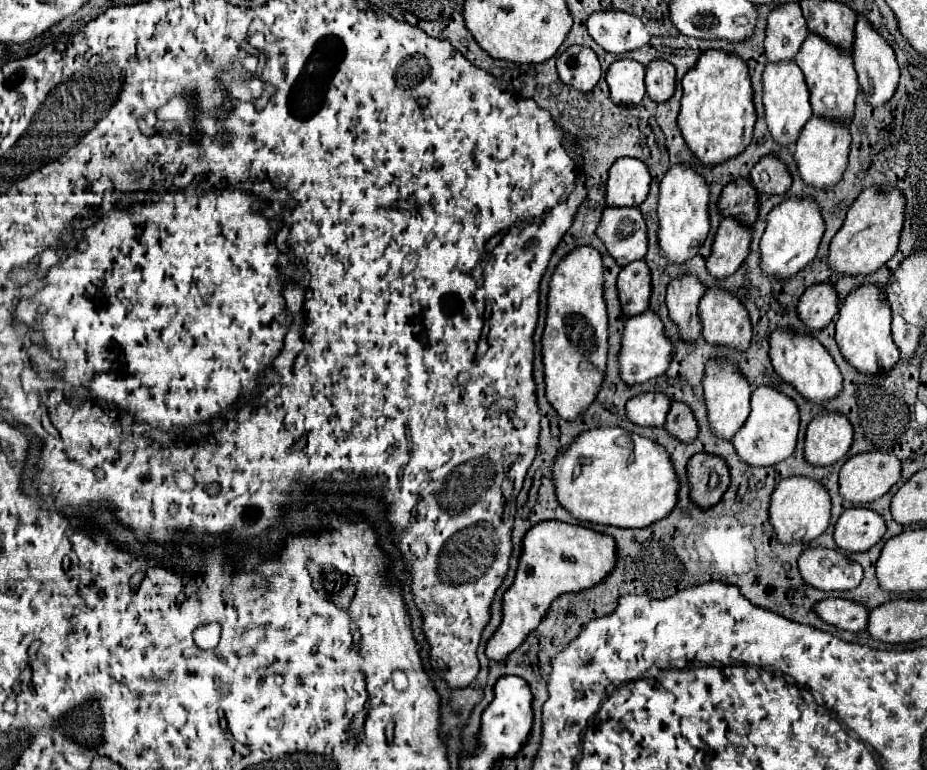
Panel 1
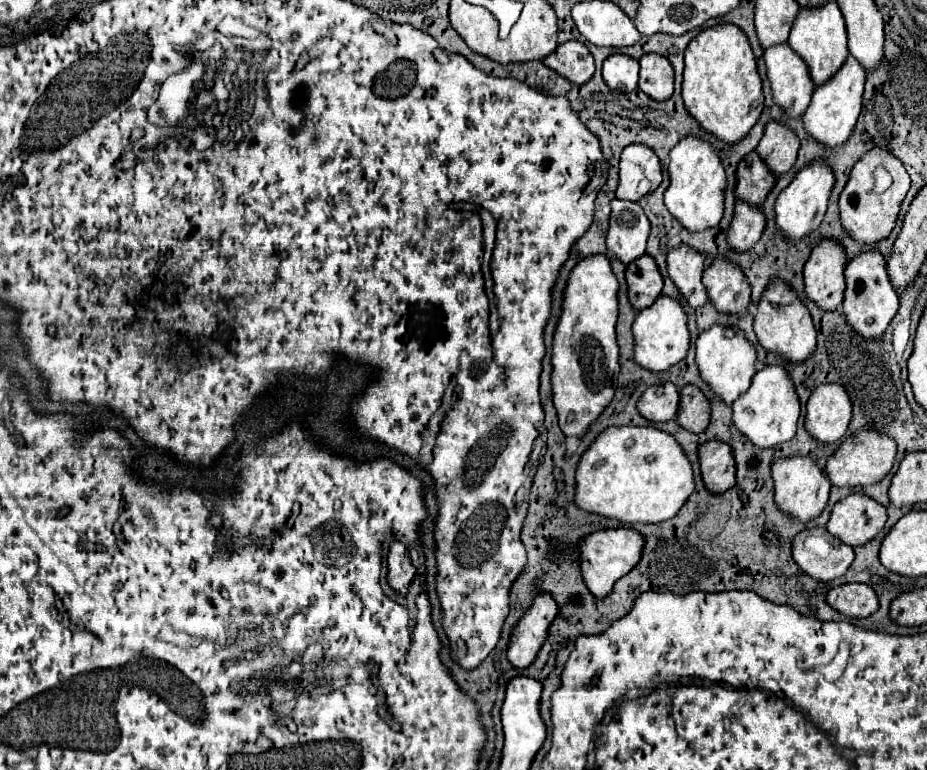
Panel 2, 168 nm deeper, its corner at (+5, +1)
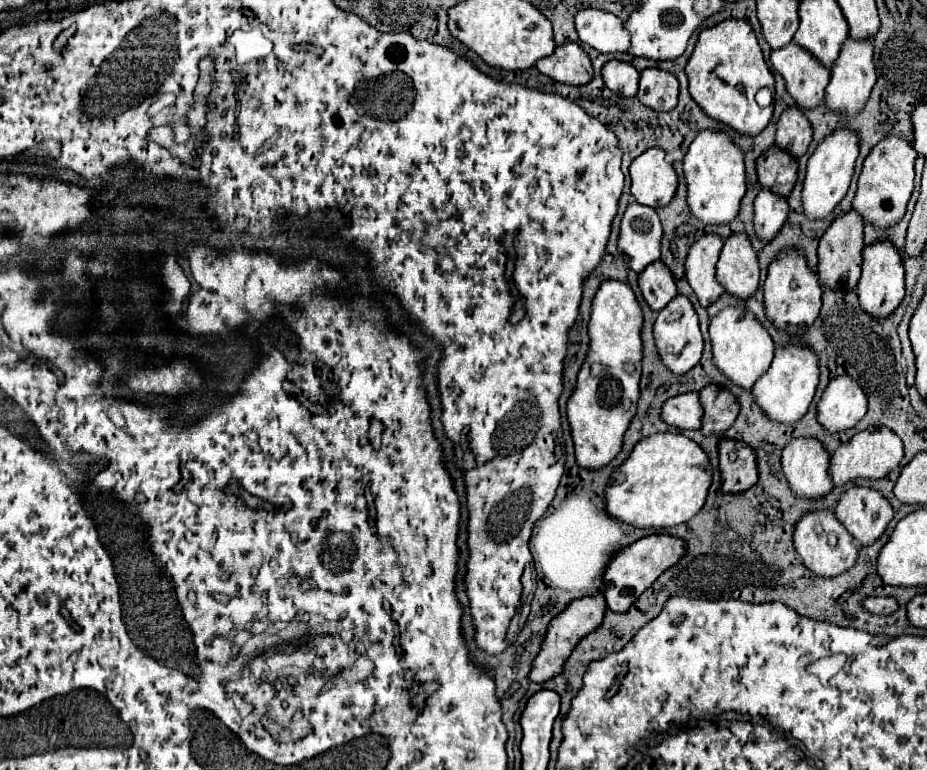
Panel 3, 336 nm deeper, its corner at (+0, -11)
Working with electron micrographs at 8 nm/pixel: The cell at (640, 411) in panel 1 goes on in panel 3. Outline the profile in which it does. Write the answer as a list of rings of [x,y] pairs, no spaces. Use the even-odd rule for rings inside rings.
[[[696,392],[674,396],[662,408],[662,420],[682,430],[698,430],[702,424],[702,416],[704,410]]]

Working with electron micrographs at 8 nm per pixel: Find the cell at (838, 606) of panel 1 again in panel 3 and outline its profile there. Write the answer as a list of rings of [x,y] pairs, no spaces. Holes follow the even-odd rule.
[[[878,596],[864,600],[864,608],[872,614],[892,614],[898,610],[898,600],[892,596]]]

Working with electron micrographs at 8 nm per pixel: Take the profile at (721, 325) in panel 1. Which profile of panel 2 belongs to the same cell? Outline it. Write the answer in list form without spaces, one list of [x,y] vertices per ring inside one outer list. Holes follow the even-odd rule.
[[[715,260],[703,272],[703,286],[717,312],[743,316],[751,304],[751,288],[743,272],[727,260]]]

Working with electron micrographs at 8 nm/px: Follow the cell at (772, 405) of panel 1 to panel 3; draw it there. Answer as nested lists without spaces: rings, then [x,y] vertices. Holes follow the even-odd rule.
[[[790,344],[790,346],[778,346],[774,352],[774,360],[768,368],[768,372],[762,374],[762,380],[752,388],[756,396],[756,404],[772,418],[782,424],[794,424],[800,420],[818,388],[820,382],[820,370],[818,370],[818,356],[810,346],[804,344]]]

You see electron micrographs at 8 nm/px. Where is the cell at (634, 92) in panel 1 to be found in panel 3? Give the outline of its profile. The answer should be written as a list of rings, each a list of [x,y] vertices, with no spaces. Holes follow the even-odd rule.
[[[608,60],[602,66],[602,80],[618,96],[636,96],[640,72],[628,62]]]

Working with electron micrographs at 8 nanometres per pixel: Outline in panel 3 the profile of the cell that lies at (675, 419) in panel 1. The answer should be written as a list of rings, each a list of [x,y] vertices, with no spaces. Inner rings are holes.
[[[708,384],[700,390],[700,402],[704,406],[704,434],[724,434],[740,412],[736,396],[716,384]]]

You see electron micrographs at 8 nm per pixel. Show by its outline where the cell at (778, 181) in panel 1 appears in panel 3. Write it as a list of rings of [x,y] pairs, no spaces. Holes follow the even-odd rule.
[[[798,106],[782,112],[776,130],[776,146],[800,158],[812,140],[812,126]]]

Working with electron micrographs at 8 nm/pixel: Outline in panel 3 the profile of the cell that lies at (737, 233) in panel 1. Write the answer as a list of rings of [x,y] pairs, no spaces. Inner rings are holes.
[[[762,188],[760,194],[756,196],[756,202],[754,202],[754,228],[756,228],[756,234],[762,238],[762,240],[772,240],[782,224],[786,222],[786,216],[788,216],[788,204],[786,204],[786,198],[768,190],[768,188]]]

